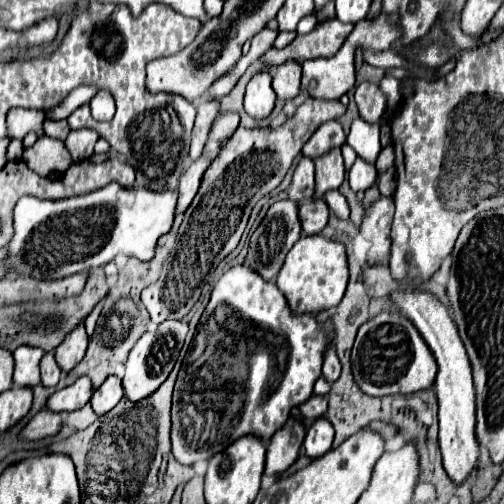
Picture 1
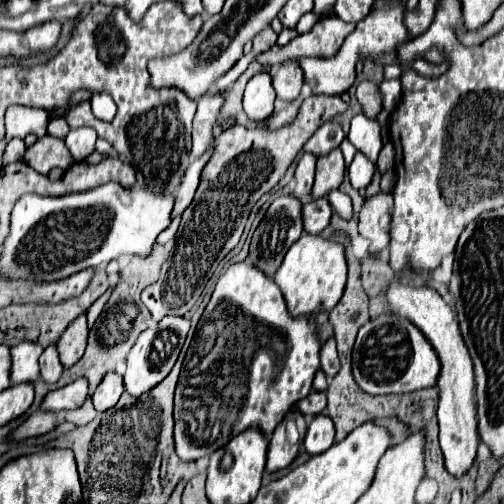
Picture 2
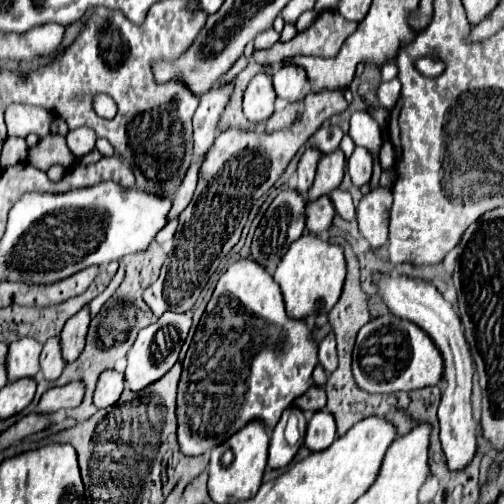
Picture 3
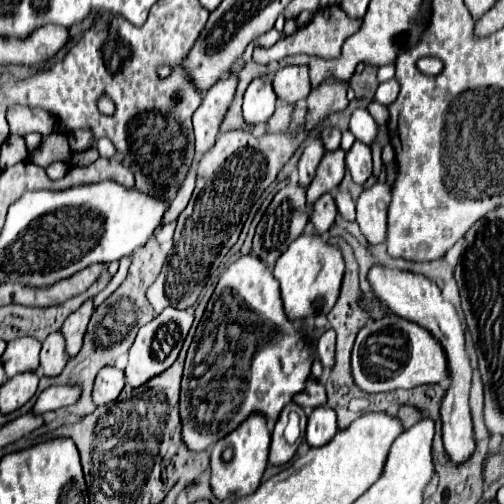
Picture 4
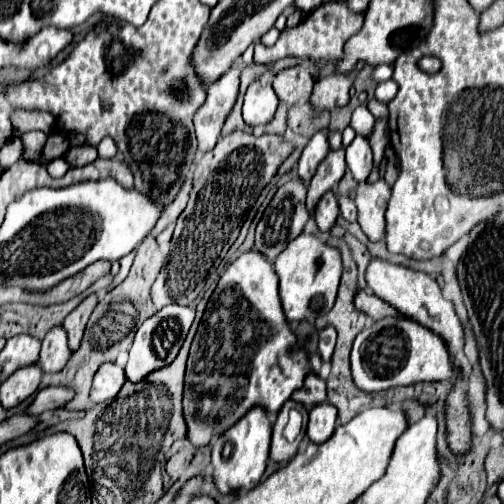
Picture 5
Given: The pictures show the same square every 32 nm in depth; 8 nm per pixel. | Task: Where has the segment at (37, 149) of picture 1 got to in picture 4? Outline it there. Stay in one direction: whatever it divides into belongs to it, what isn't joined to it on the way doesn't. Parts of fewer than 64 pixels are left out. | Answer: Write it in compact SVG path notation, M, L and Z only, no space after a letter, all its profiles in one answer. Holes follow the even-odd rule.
M53 132L44 137L42 144L30 154L30 160L36 162L40 168L48 168L54 162L69 164L71 154L67 136L60 132Z

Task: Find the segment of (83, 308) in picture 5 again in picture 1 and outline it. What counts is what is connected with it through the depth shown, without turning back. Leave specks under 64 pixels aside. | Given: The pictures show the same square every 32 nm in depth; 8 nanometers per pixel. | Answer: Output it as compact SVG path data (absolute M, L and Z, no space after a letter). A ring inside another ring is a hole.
M80 324L70 336L66 336L66 340L56 348L56 364L62 368L62 372L70 372L86 354L86 346L88 346L88 338L84 332L84 324Z

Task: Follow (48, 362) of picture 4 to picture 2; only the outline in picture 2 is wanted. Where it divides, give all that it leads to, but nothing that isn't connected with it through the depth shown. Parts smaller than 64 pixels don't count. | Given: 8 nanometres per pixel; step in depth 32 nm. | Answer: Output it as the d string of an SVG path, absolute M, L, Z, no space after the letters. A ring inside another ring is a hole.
M48 346L44 350L44 354L40 356L40 374L42 374L42 380L48 382L48 384L56 384L60 374L62 374L62 364L58 360L58 352L56 352L56 346Z

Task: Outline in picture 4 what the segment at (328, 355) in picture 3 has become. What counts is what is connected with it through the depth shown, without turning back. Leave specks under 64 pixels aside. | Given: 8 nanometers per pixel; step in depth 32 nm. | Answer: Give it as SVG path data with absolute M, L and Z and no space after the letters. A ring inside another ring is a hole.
M330 328L322 334L322 338L318 340L318 360L322 362L322 366L332 368L334 366L334 346L336 346L336 332Z

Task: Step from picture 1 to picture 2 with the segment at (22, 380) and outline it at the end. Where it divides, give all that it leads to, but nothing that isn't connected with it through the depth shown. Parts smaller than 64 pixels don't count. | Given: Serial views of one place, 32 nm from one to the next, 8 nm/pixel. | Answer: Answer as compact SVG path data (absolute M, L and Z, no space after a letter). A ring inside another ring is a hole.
M20 342L10 350L12 354L12 384L22 384L22 382L36 382L40 368L38 368L38 358L42 354L42 348L32 342Z

